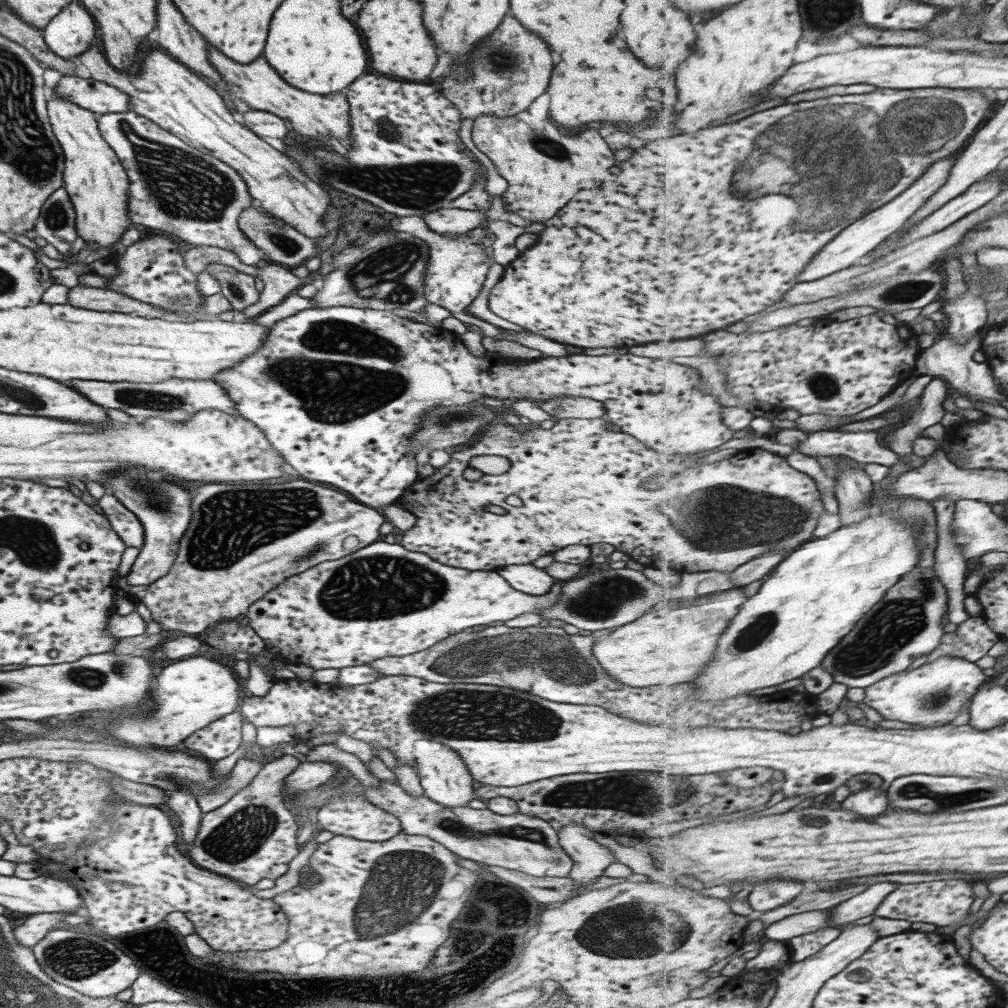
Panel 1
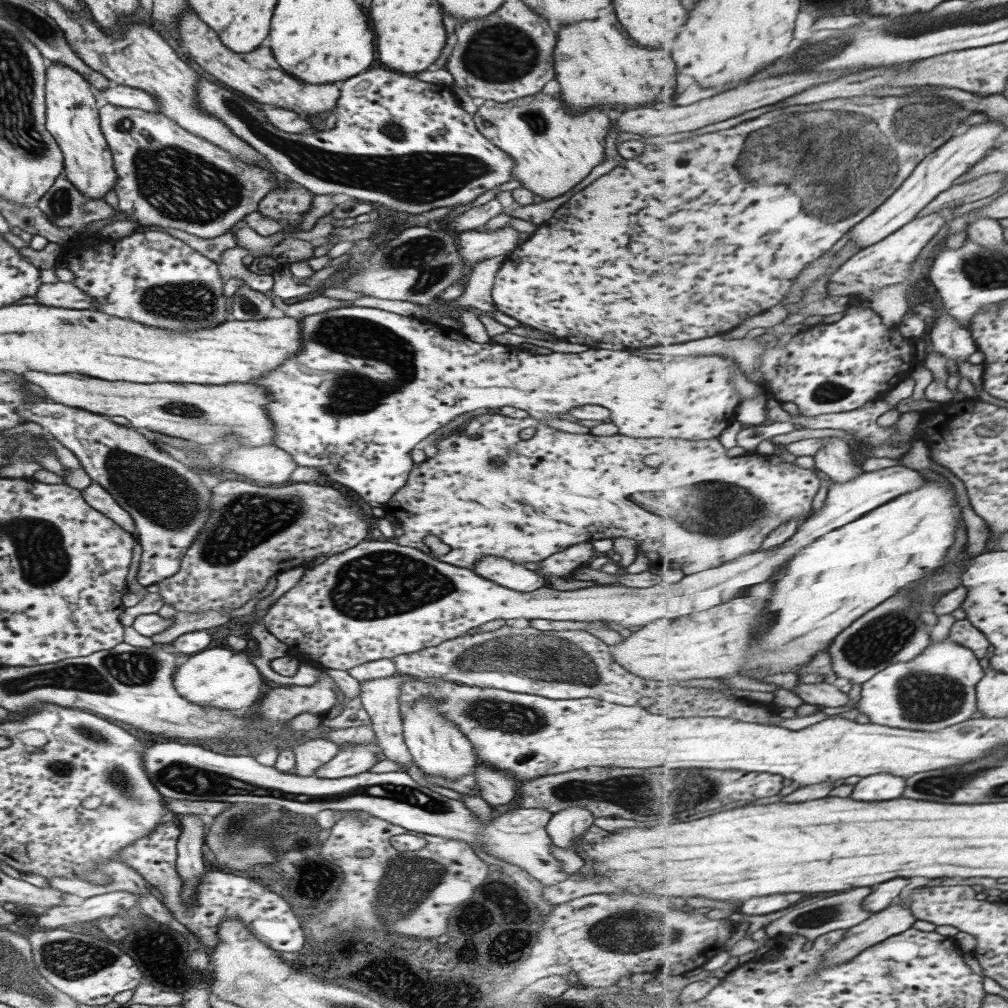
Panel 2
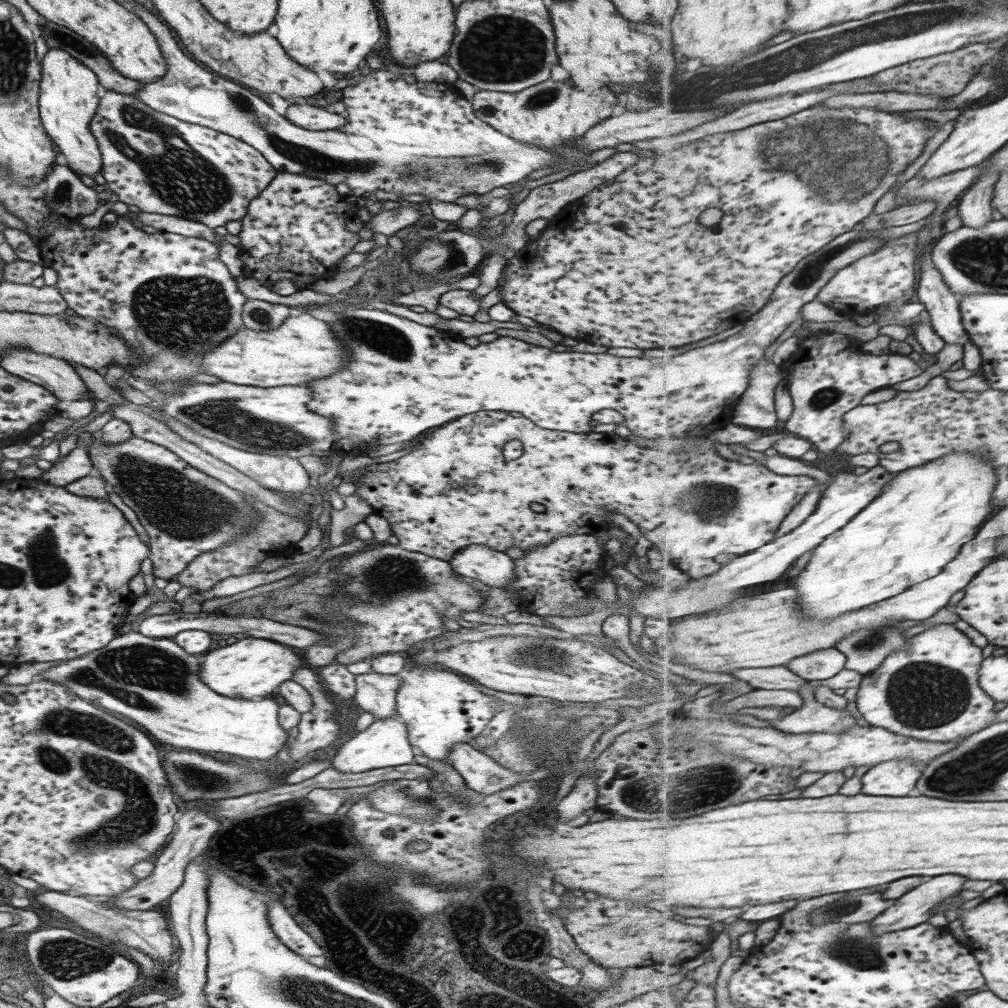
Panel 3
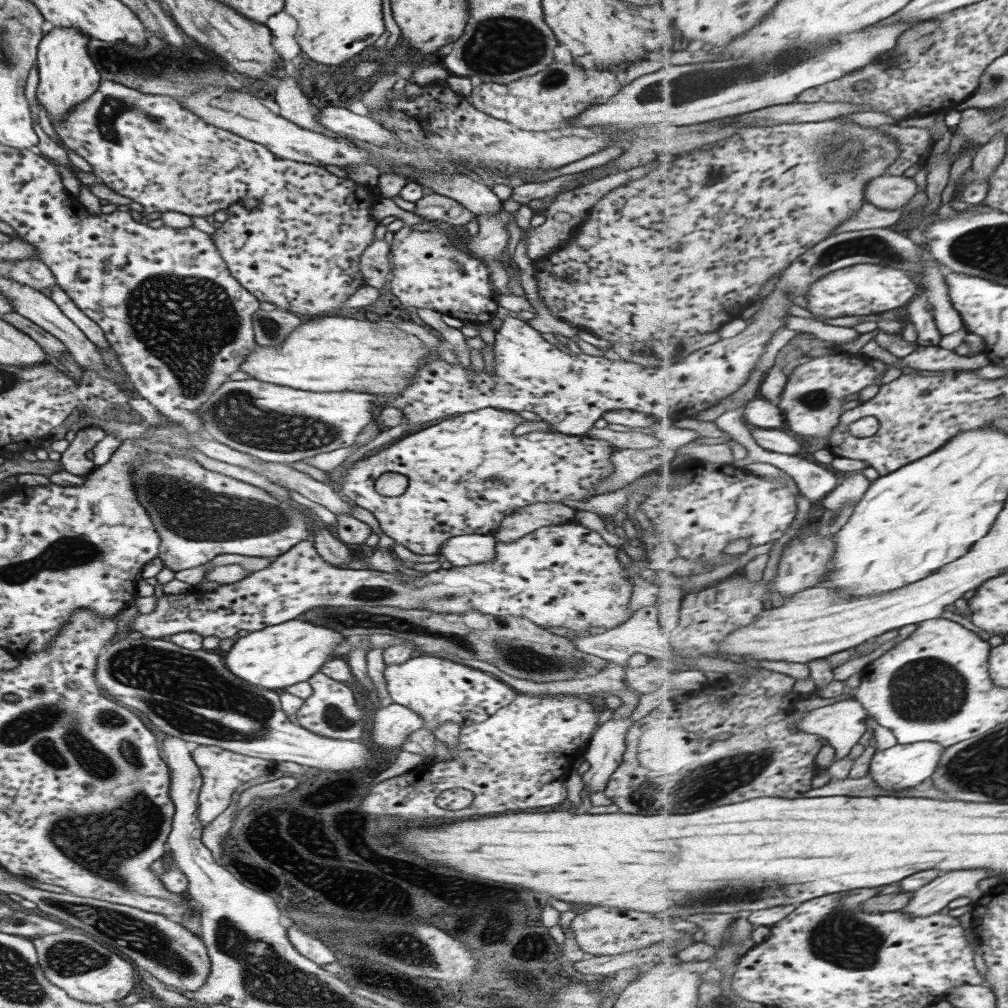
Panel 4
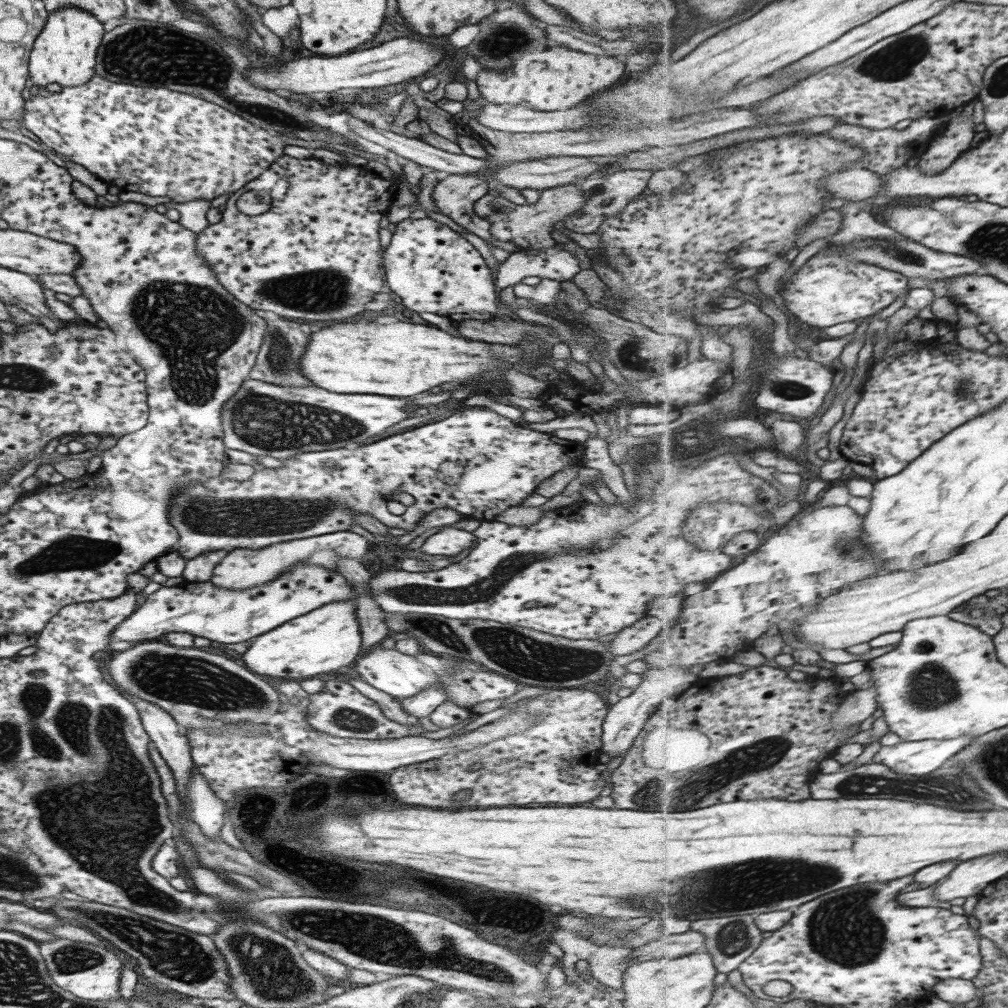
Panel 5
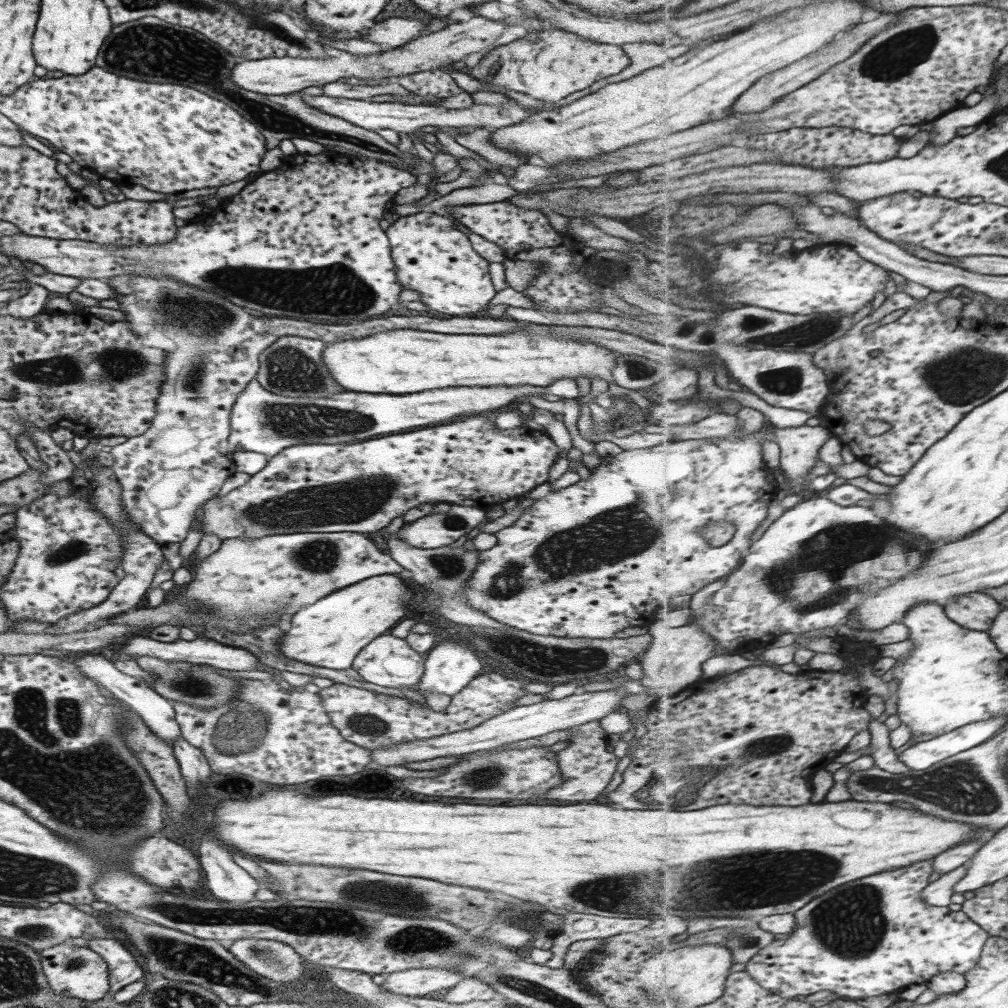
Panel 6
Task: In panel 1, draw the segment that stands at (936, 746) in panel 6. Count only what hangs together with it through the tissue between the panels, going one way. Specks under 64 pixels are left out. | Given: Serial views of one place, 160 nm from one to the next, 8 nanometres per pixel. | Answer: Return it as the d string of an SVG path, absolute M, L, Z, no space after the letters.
M887 786L867 787L859 792L850 793L843 806L863 816L881 816L889 806Z

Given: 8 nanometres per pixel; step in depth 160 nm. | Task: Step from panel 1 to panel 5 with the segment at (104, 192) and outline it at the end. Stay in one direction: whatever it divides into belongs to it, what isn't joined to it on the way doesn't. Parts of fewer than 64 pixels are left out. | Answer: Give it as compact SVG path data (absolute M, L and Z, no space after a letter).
M57 8L49 12L41 32L32 42L28 56L28 73L33 90L45 92L45 85L55 82L61 87L85 84L94 74L95 55L104 35L101 21L81 8Z

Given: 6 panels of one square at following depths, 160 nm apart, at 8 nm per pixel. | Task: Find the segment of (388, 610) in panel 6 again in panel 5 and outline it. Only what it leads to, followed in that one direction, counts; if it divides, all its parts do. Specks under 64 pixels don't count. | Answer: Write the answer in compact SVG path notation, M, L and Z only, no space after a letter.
M337 601L296 616L251 639L251 645L240 655L239 663L261 676L294 681L351 666L361 646L354 607L351 601Z

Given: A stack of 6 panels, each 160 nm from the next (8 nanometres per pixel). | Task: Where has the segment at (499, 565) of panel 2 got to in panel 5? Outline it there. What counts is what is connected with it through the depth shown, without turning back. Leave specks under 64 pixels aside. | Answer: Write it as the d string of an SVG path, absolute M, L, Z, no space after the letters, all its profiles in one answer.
M445 525L426 538L419 551L423 554L429 554L429 556L444 554L449 557L455 556L461 550L475 544L477 544L477 540L470 532L457 529L453 525Z

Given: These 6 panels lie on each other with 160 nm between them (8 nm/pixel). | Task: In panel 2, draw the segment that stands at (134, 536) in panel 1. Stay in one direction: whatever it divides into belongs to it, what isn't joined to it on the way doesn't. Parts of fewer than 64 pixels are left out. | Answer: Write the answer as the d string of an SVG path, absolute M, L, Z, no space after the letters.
M89 483L85 490L81 490L83 500L101 514L118 524L125 532L135 535L133 519L127 514L112 497L97 483Z

